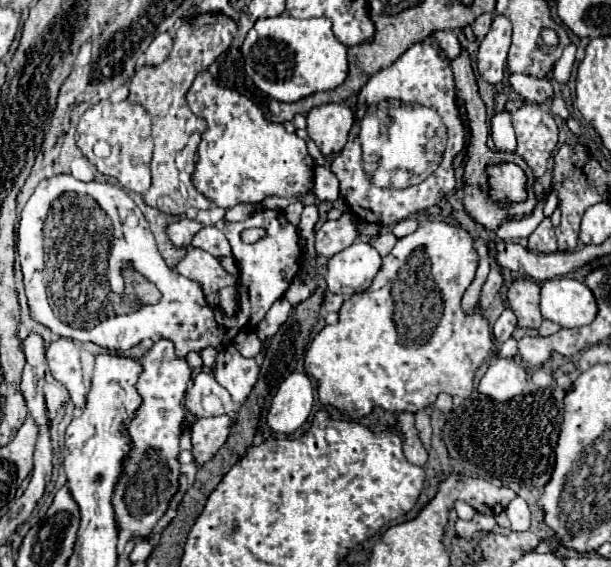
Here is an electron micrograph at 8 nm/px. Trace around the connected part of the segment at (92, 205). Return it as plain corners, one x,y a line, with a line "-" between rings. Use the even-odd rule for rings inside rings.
68,174
42,180
34,190
34,194
30,196
28,204
24,206
16,232
18,236
16,248
22,266
24,292
28,298
30,316
32,320
50,328
58,336
72,338
78,342
94,342
110,352
130,350
136,344
140,344
144,338
152,338
154,342
158,342
160,338
170,340
176,348
178,358
186,358
190,352
200,354
208,346
220,352
222,348
230,346
240,332
254,332
258,328
270,306
278,298
282,298
284,292
288,290
290,280
298,272
298,258
300,258
298,232
286,220
282,210
258,210
248,220
224,222
223,232
230,242
233,257
237,260
240,269
238,310
234,312
234,316
228,316
220,306
212,308
198,282
180,276
178,272
174,272
174,268
170,268
164,262
164,258
156,248
148,222
144,220
140,208
132,202
132,198
122,188
108,182
80,182
-
254,226
266,228
268,232
266,238
260,238
254,244
236,242
242,240
240,238
242,228
254,228

